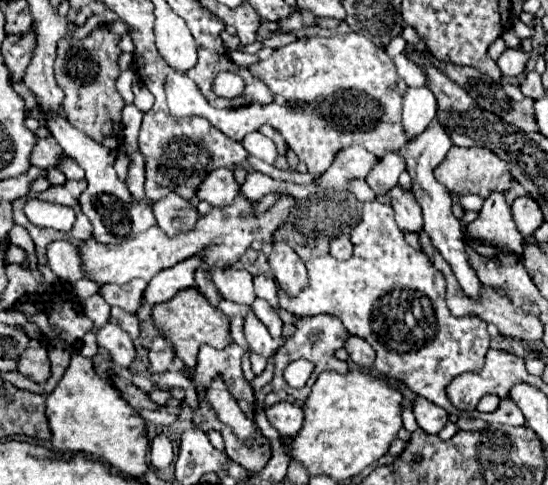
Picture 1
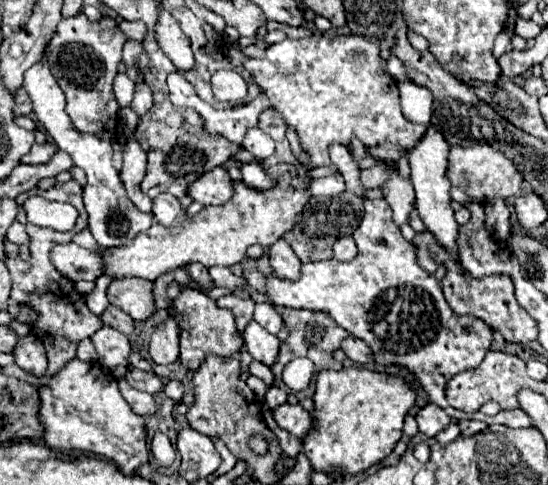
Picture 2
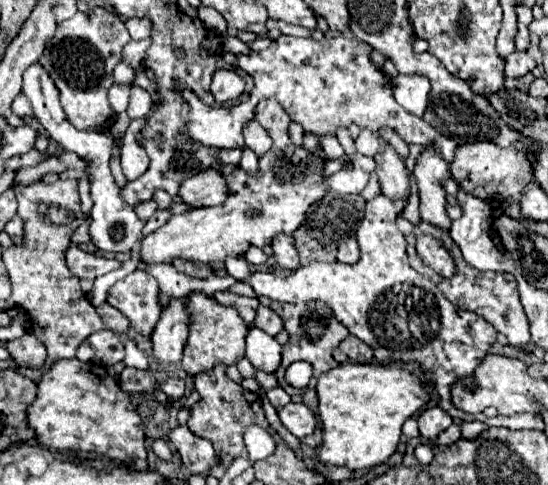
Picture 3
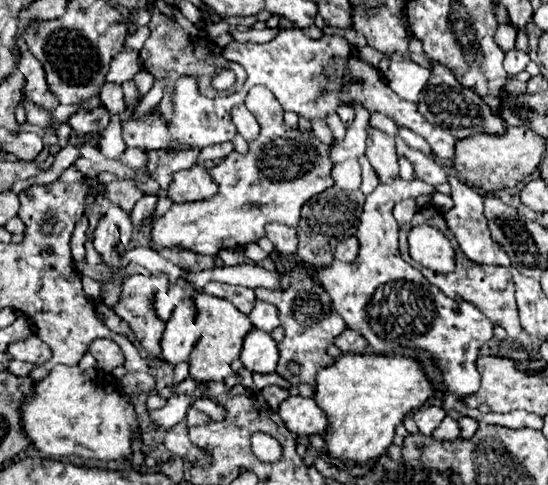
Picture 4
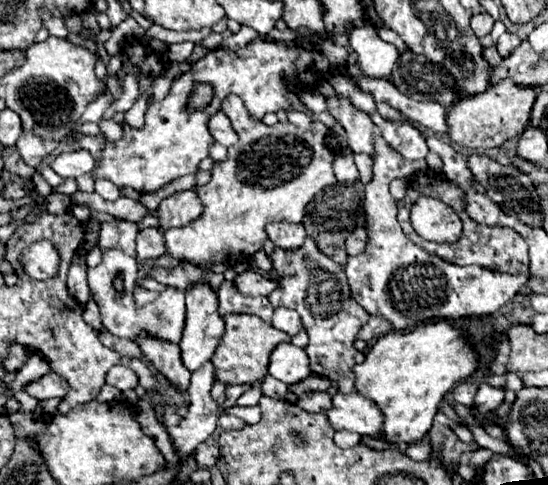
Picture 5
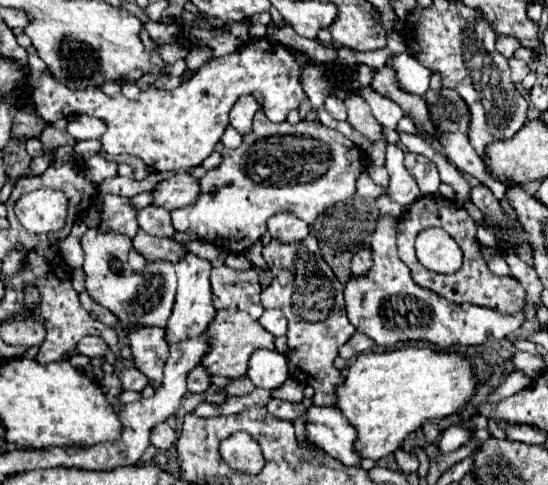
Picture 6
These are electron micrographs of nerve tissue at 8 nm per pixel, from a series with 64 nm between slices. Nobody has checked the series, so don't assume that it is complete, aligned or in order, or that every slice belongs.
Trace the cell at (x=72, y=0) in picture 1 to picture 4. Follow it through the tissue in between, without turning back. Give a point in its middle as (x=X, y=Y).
(x=50, y=8)

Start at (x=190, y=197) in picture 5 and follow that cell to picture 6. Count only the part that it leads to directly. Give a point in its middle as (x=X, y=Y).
(x=181, y=191)

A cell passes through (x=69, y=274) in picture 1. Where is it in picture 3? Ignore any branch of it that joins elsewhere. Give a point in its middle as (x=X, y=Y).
(x=86, y=266)

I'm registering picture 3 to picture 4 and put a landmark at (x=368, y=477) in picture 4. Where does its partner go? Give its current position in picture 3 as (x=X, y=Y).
(x=373, y=483)

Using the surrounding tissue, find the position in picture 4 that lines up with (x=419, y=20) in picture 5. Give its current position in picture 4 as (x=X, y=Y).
(x=454, y=46)

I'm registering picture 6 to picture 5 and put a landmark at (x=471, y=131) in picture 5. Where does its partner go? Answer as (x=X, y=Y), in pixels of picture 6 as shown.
(x=489, y=171)

